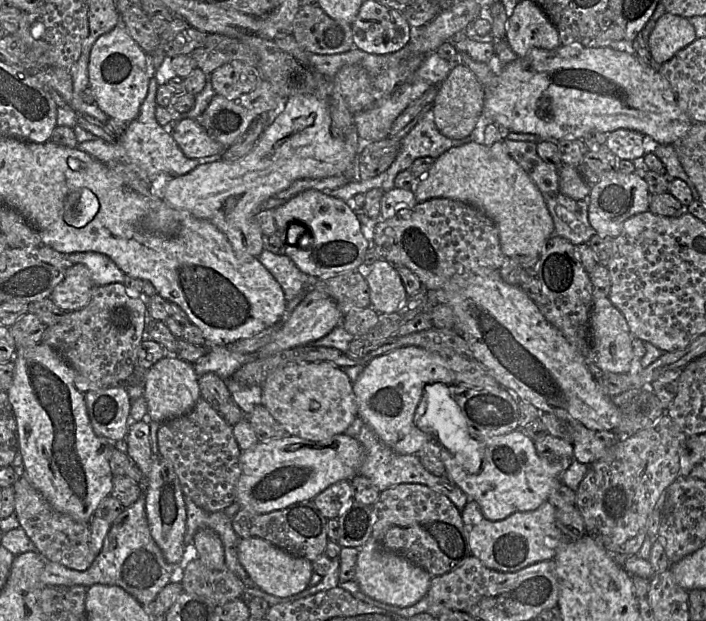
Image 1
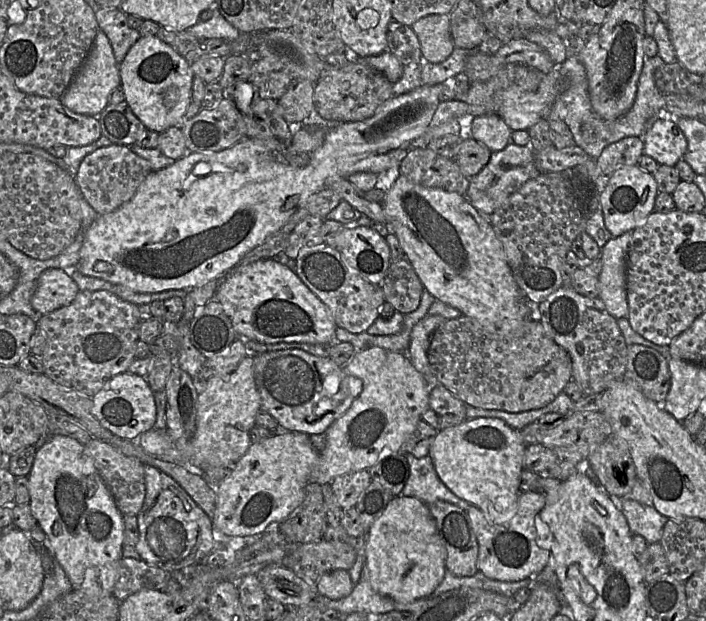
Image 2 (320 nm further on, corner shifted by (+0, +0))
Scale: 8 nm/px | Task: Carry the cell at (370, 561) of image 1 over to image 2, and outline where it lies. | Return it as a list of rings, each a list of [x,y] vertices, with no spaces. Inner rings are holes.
[[[396,496],[366,533],[365,565],[372,588],[408,603],[429,596],[446,572],[446,551],[428,505],[415,497]]]

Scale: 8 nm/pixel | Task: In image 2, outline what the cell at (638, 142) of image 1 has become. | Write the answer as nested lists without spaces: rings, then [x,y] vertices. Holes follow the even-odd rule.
[[[671,115],[651,123],[642,139],[644,155],[653,158],[659,165],[675,166],[687,151],[687,139]]]

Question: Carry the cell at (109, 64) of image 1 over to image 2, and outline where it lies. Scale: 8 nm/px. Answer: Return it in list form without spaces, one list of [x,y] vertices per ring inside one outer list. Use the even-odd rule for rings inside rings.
[[[142,36],[119,64],[125,102],[148,130],[162,133],[180,125],[189,107],[194,74],[191,64],[172,46],[155,36]]]

